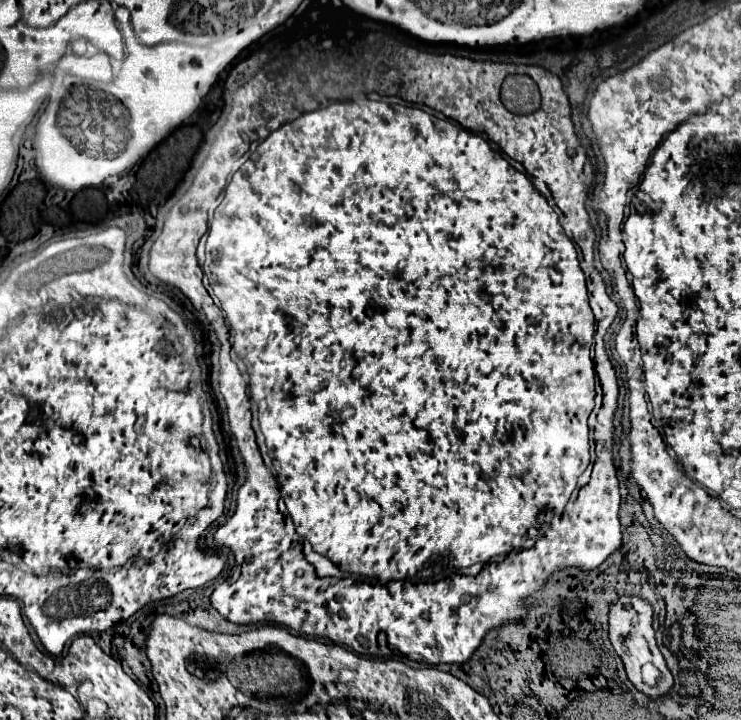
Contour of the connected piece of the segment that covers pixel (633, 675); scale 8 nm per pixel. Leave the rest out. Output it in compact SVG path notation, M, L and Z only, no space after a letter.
M623 595L617 599L617 603L609 611L609 639L611 639L617 655L623 659L627 677L635 685L635 689L645 693L653 701L659 701L671 691L673 677L665 665L663 655L657 649L651 621L653 621L653 611L645 599Z

